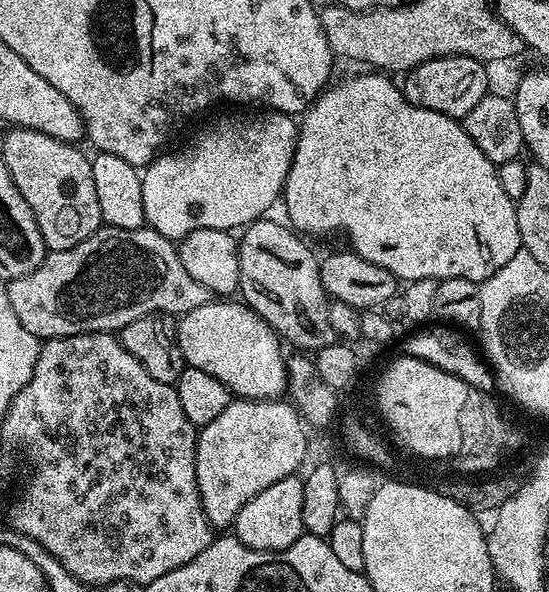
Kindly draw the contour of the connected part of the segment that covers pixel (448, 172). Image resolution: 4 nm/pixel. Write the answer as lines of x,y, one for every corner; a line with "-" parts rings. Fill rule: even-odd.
379,70
363,71
367,72
361,73
360,76
347,76
344,80
336,79
330,86
324,88
319,97
307,106
307,111
302,113
298,121
299,137
295,143
289,174
283,183
281,197
281,204
287,207
286,219
290,227
308,237
327,236
330,232
343,231
351,243
348,244
350,251
356,252
358,256
377,266
385,266
385,270
389,270
400,282
421,278
433,278
438,281
449,278
465,278
476,282
487,280
521,250
519,223
515,213
516,201
511,200
509,194
505,194
505,190
501,190
496,165
492,164
489,158
485,158
481,150
477,150
477,142
469,138
469,134
456,117
413,106
404,98
402,87
396,81
395,84
391,81
394,79
390,75

